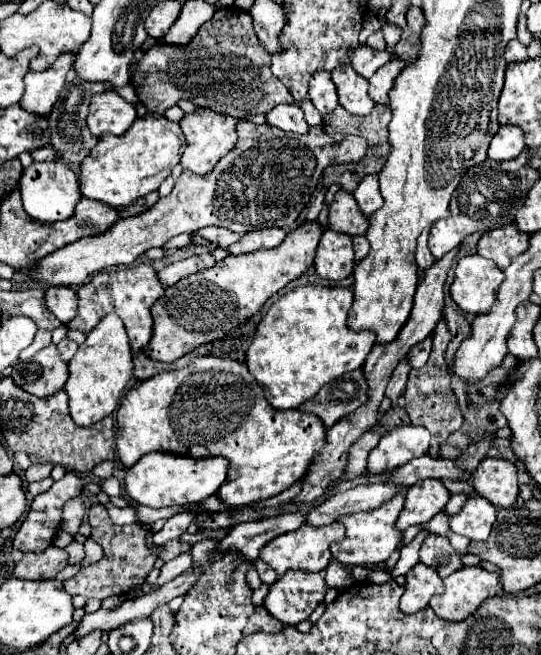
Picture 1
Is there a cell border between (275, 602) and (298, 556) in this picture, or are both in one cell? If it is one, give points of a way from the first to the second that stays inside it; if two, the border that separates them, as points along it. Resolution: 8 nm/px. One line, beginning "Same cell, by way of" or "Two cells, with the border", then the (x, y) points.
Two cells, with the border (279, 576), (285, 575), (286, 571), (289, 570), (302, 570), (310, 573), (319, 573), (320, 571), (325, 571)

